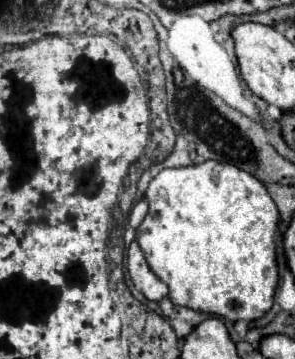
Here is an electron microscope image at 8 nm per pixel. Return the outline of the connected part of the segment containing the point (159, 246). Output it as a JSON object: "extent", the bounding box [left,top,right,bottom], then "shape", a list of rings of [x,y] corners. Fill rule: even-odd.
{"extent":[137,161,279,323],"shape":[[[205,161],[191,167],[163,169],[149,183],[145,199],[149,203],[149,213],[137,227],[137,241],[149,269],[169,287],[169,299],[173,305],[221,315],[233,323],[251,323],[261,319],[271,309],[275,287],[279,283],[275,263],[275,231],[279,211],[259,179],[235,165]]]}

